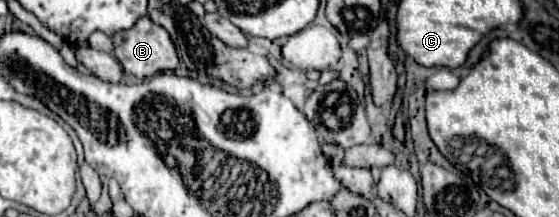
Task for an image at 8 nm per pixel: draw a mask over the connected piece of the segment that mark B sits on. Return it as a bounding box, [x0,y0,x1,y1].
[112,16,178,78]

